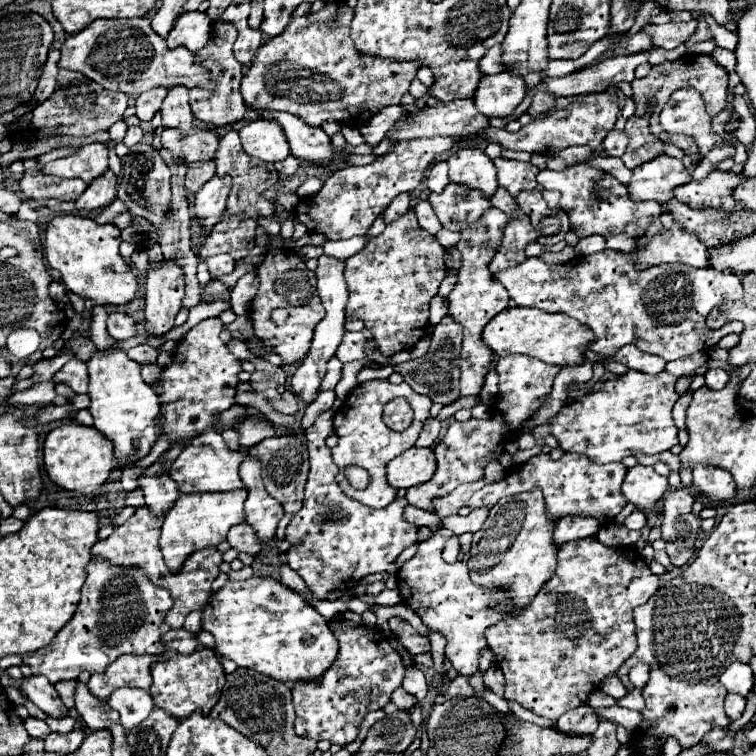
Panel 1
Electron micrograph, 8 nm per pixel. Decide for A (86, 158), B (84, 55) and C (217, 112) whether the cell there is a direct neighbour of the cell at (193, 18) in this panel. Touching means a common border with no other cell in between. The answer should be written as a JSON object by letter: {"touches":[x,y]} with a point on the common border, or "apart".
{"A":"apart","B":{"touches":[178,46]},"C":{"touches":[208,40]}}

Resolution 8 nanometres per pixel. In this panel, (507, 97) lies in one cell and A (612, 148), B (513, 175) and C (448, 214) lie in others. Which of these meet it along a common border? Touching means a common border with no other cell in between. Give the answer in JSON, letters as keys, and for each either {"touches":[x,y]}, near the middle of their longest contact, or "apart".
{"A":"apart","B":"apart","C":"apart"}

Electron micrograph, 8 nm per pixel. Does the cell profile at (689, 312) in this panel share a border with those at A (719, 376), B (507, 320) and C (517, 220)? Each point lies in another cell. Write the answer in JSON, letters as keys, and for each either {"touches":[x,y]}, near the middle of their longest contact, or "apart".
{"A":"apart","B":{"touches":[566,315]},"C":{"touches":[509,267]}}

